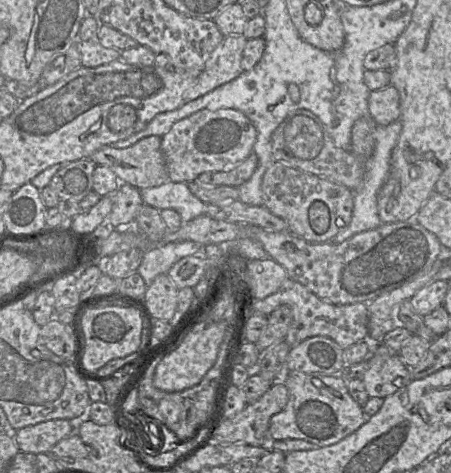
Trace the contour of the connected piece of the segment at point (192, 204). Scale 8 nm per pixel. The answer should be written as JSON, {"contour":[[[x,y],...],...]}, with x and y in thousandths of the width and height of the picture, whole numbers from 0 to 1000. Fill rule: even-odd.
{"contour":[[[375,383],[350,395],[308,402],[322,433],[344,438],[355,446],[364,442],[384,442],[397,450],[406,471],[419,469],[435,459],[457,452],[459,431],[428,412],[412,387]]]}

